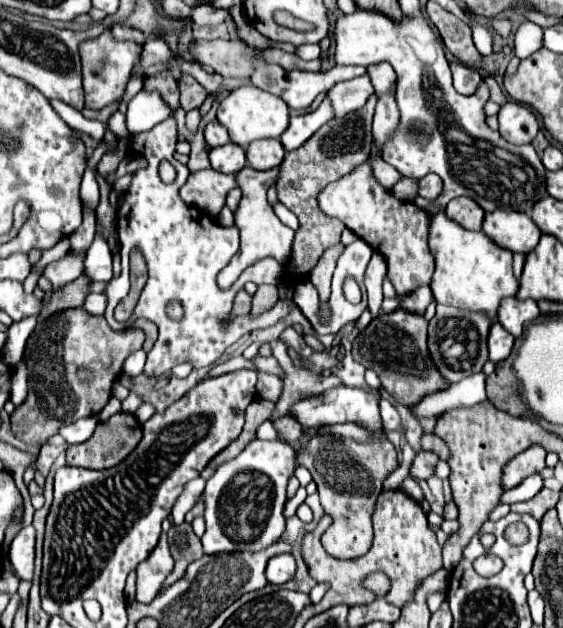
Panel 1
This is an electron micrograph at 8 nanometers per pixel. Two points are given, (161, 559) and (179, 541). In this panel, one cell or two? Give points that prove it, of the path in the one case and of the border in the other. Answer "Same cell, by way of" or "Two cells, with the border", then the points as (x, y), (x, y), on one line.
Two cells, with the border (161, 590), (166, 577), (174, 570), (175, 565), (167, 533)

